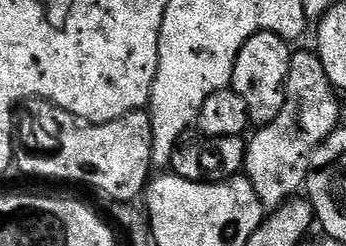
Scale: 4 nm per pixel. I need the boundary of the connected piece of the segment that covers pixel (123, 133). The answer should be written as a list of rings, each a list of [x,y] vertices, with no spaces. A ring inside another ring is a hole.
[[[41,103],[30,105],[33,106],[29,109],[30,117],[25,121],[26,131],[33,133],[37,129],[38,139],[45,145],[57,145],[57,150],[52,153],[49,149],[37,149],[36,143],[29,141],[22,149],[20,146],[16,154],[16,168],[34,173],[37,177],[58,177],[61,181],[90,185],[106,193],[110,202],[133,203],[144,194],[155,169],[153,132],[148,112],[128,113],[102,125],[84,125],[62,109],[46,108]]]

